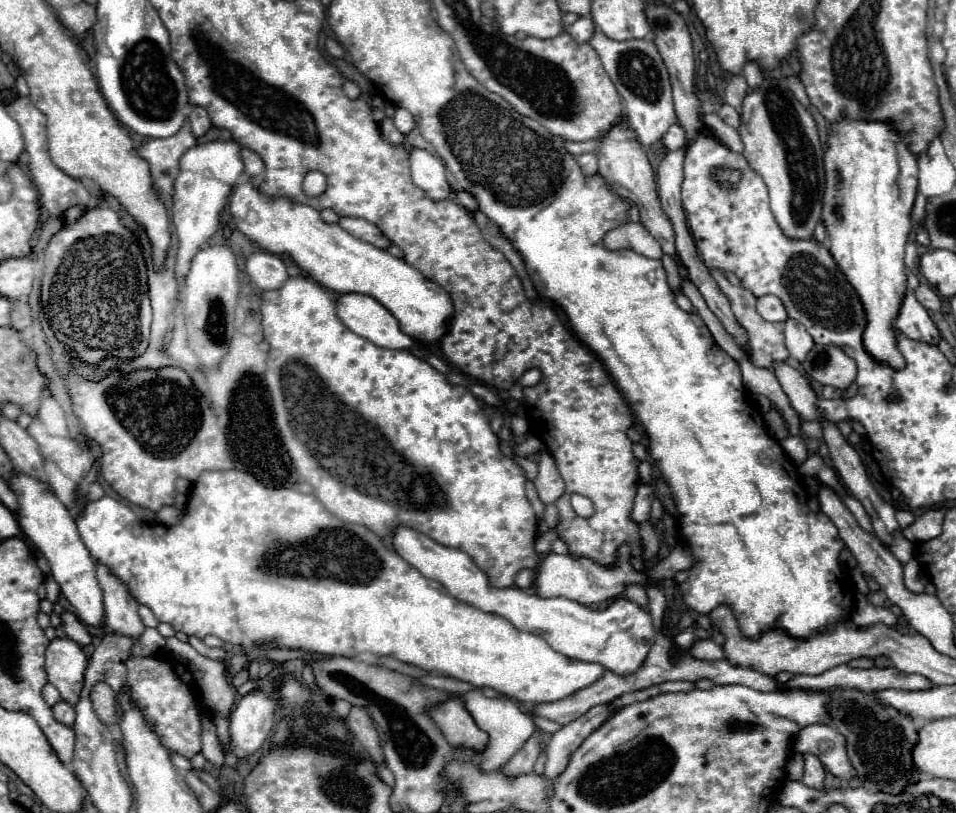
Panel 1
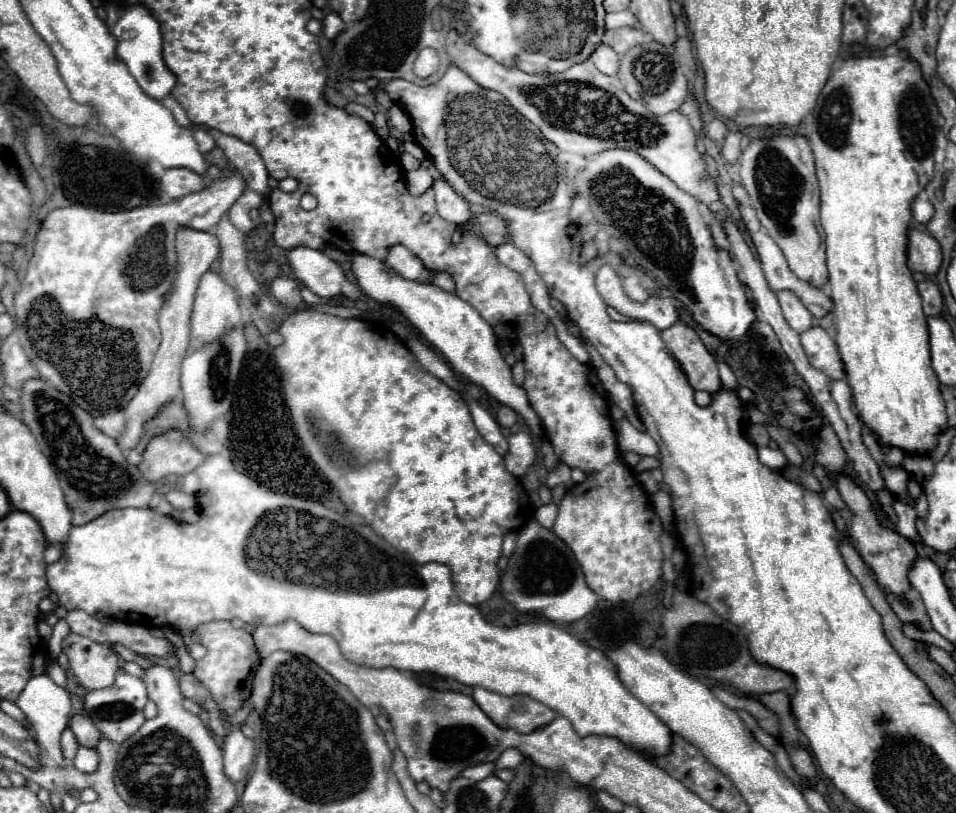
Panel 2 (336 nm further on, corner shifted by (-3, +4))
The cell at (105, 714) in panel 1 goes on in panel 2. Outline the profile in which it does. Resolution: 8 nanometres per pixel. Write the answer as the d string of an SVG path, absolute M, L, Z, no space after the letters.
M70 633L62 641L62 651L70 661L74 677L88 691L104 689L114 683L114 675L120 669L120 659L110 645Z

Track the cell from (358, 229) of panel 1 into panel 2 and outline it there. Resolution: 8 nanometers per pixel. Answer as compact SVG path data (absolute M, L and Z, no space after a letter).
M396 245L396 247L390 249L390 253L386 257L386 263L404 279L418 281L418 279L424 277L422 273L426 271L424 263L420 263L420 259L402 245Z

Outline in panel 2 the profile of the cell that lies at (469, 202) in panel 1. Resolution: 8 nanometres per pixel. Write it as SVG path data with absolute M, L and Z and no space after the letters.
M480 213L476 217L476 227L480 229L482 239L488 245L492 245L492 247L498 247L498 245L508 241L506 223L498 215L494 215L494 213Z

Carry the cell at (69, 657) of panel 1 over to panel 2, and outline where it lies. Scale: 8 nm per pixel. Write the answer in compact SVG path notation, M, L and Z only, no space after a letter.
M76 715L76 717L72 717L72 721L70 721L70 729L72 729L72 733L74 733L78 745L96 749L98 741L100 741L100 731L96 731L94 723L92 723L88 717L84 717L84 715Z

